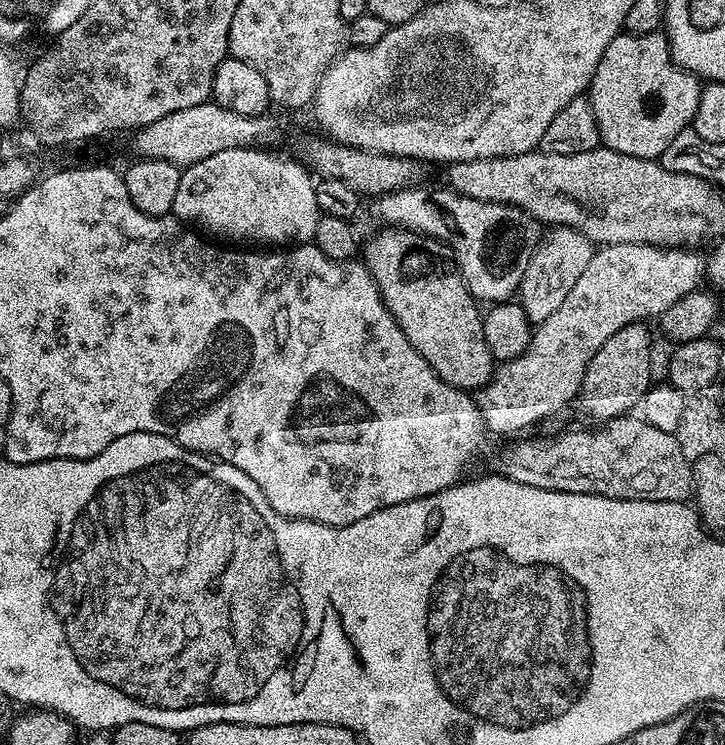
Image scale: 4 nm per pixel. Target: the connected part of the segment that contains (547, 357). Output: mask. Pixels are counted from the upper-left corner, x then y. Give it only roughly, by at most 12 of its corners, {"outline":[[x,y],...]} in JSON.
{"outline":[[605,244],[475,401],[520,432],[579,397],[598,346],[705,279],[684,246]]}

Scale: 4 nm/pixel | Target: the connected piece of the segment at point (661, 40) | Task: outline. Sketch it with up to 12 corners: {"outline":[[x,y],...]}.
{"outline":[[663,31],[616,36],[590,85],[603,147],[659,161],[701,87]]}

